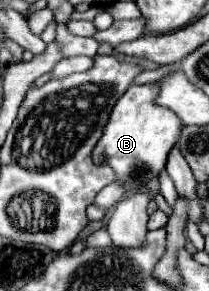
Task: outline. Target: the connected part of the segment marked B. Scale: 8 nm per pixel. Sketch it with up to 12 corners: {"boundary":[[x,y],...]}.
{"boundary":[[131,85],[93,151],[127,195],[165,169],[179,117]]}

